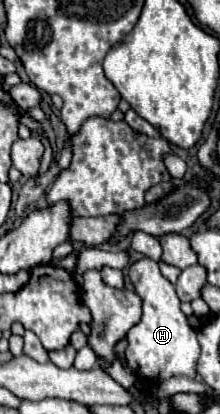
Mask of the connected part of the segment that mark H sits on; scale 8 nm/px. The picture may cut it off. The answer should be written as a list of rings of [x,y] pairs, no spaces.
[[[144,258],[130,266],[130,278],[136,294],[144,300],[142,320],[128,332],[126,364],[150,382],[164,382],[172,376],[196,376],[196,360],[200,356],[200,344],[196,332],[188,326],[184,312],[180,310],[180,300],[176,296],[174,284],[170,284],[158,268],[158,262]]]

